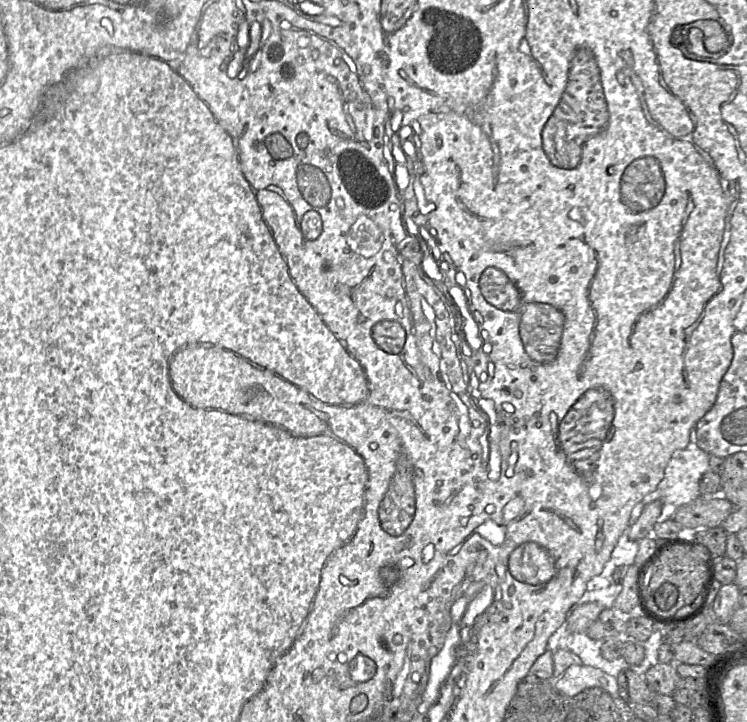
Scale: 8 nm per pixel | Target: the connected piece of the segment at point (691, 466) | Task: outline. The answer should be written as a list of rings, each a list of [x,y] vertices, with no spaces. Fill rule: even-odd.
[[[695,441],[672,455],[665,474],[657,488],[646,495],[640,503],[662,503],[661,520],[672,519],[674,512],[700,496],[700,481],[710,471],[710,455]]]

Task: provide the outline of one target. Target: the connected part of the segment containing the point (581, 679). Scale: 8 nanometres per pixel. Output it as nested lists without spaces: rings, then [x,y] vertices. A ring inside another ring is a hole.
[[[586,665],[569,667],[562,677],[555,681],[555,687],[562,695],[567,697],[573,697],[581,691],[592,687],[606,690],[613,699],[619,697],[616,677]]]

